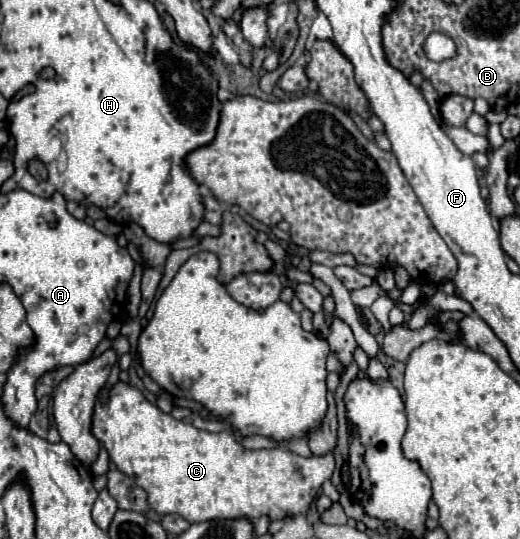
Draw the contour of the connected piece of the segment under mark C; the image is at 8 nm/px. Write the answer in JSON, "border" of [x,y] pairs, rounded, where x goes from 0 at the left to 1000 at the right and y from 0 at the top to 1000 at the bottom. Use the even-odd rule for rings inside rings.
{"border":[[[240,709],[198,720],[179,764],[179,809],[210,839],[213,857],[244,883],[263,887],[287,920],[287,939],[317,957],[344,954],[360,968],[410,961],[479,961],[513,954],[521,965],[587,954],[617,898],[640,883],[640,842],[583,850],[548,831],[467,831],[440,798],[406,805],[371,787],[337,779],[290,750],[275,727]]]}

